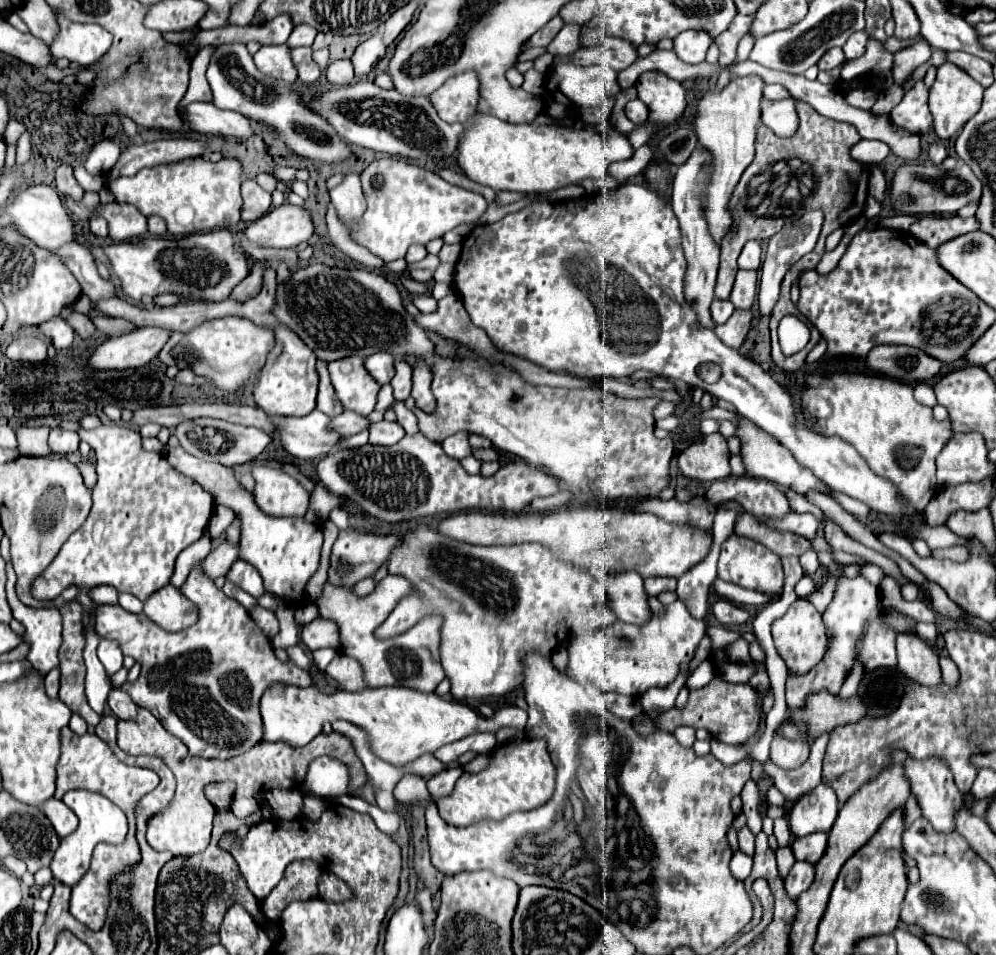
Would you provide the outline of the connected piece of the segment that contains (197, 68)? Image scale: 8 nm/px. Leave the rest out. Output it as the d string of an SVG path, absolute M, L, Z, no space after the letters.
M212 45L202 47L198 51L198 55L192 61L192 69L190 69L190 85L188 91L180 103L180 115L182 115L182 107L186 107L186 103L194 103L194 101L212 101L212 91L210 85L206 83L206 67L210 63L210 51L214 51Z

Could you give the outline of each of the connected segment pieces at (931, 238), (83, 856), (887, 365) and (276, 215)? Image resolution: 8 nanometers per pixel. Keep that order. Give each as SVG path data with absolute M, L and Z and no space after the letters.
M922 217L912 227L910 233L922 241L928 247L940 247L948 239L954 239L958 235L964 235L968 231L980 229L978 221L974 217L962 219L962 217L948 217L948 219L934 219L934 217Z
M74 789L74 791L68 791L62 801L74 811L76 817L80 819L80 825L78 829L64 837L60 841L60 847L50 863L50 869L54 873L54 879L64 883L64 885L76 885L84 873L88 871L88 865L90 865L90 857L92 857L92 849L100 843L100 841L106 841L106 843L122 843L126 839L126 833L128 833L128 819L124 815L124 811L120 807L116 807L114 803L110 803L106 797L98 795L98 793L92 793L92 791L86 791L86 789Z
M906 345L872 347L866 357L866 363L870 369L882 375L892 375L894 379L900 379L904 383L928 381L942 367L942 363L932 355L926 355L924 351Z
M280 205L246 227L246 237L254 245L296 247L314 235L314 223L308 209L298 205Z

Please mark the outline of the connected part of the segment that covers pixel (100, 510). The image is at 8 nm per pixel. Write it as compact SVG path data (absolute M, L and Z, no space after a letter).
M100 425L88 431L80 427L78 435L96 453L98 483L92 493L94 505L84 525L68 537L50 567L32 583L32 593L40 601L52 601L68 585L88 589L96 585L112 585L118 593L130 593L140 601L146 601L154 591L170 583L178 553L204 535L212 515L214 499L198 483L194 483L194 479L174 471L174 467L170 467L170 463L160 453L144 451L142 437L134 429L120 425Z

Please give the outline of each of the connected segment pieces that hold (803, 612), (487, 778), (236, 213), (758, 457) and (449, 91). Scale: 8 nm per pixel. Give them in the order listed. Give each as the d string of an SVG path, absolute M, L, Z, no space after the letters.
M796 599L786 611L786 615L772 623L772 637L774 637L776 649L792 673L804 675L806 671L810 671L814 665L822 661L828 647L828 639L824 631L826 629L822 627L822 615L806 599Z
M520 739L490 754L490 765L480 773L464 773L454 791L438 801L440 817L448 825L474 825L482 819L502 821L510 813L526 813L544 805L554 793L554 763L544 739Z
M202 157L182 159L140 169L134 177L120 177L108 185L118 203L136 205L146 217L160 215L166 221L170 235L190 235L222 227L232 229L240 223L242 165L236 159L222 159L218 163L210 163Z
M740 419L738 439L742 441L742 459L744 459L748 475L768 479L768 481L776 483L778 487L792 489L792 491L796 491L800 495L806 495L808 491L820 491L824 495L832 495L830 489L826 487L826 483L822 483L822 479L818 479L810 469L798 465L796 459L794 459L794 455L790 455L790 451L786 451L786 447L782 447L774 437L766 435L762 429L758 429L748 419Z
M466 71L448 79L428 99L446 123L468 123L478 105L478 79L474 71Z

